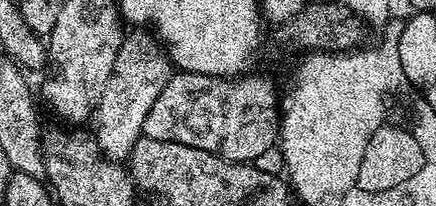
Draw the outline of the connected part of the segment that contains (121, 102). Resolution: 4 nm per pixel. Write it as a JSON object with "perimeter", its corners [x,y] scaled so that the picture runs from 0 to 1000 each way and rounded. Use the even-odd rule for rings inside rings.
{"perimeter":[[[339,146],[317,150],[323,155],[310,170],[289,165],[280,184],[264,316],[255,335],[255,374],[245,374],[236,471],[218,544],[222,699],[234,757],[261,782],[294,777],[314,680],[326,670],[328,587],[337,587],[337,549],[346,549],[356,471],[374,451],[392,359],[392,291],[385,262],[374,257],[362,194]]]}

